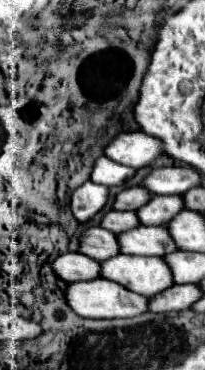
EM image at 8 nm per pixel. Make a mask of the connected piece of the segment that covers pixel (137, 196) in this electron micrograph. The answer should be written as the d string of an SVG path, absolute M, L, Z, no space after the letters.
M139 186L121 190L115 196L113 210L137 210L139 206L143 206L143 202L149 202L149 198L151 198L151 194L145 188L139 188Z

